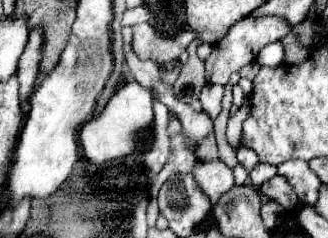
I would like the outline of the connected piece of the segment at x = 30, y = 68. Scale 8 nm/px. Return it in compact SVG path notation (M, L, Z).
M33 30L31 36L29 36L29 42L25 46L25 52L19 60L19 70L17 70L17 76L19 76L19 92L21 92L21 102L25 106L25 98L27 94L31 92L31 86L33 86L33 76L37 74L37 66L39 66L39 60L41 60L41 30Z

